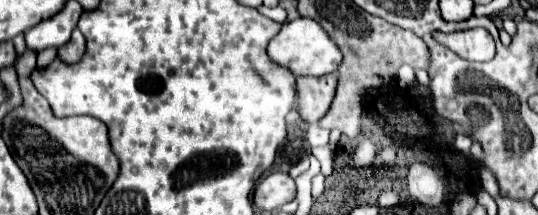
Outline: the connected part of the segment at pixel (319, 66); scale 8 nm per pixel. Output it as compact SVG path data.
M296 18L282 24L280 32L268 42L266 54L274 64L288 68L294 76L322 76L334 72L342 60L340 50L336 48L336 44L332 44L328 34L314 20L308 18Z

